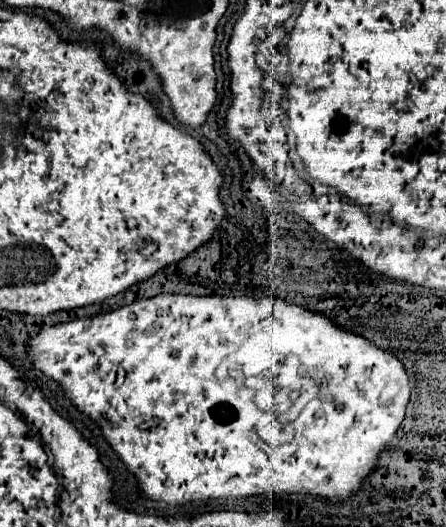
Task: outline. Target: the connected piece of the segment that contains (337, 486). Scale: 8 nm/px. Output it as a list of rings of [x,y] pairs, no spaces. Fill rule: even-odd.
[[[158,295],[152,299],[136,301],[132,305],[120,307],[116,311],[96,315],[90,319],[76,319],[70,323],[44,327],[32,341],[28,349],[34,367],[56,379],[64,391],[66,397],[76,403],[80,411],[86,415],[100,419],[106,417],[114,425],[104,427],[102,433],[108,439],[108,443],[114,447],[114,451],[120,455],[120,459],[126,463],[126,467],[138,477],[140,489],[146,497],[154,501],[174,503],[174,505],[186,505],[210,498],[226,498],[226,495],[234,497],[248,497],[248,495],[260,495],[266,491],[274,493],[312,493],[316,497],[348,497],[354,491],[362,487],[364,477],[372,471],[376,465],[378,453],[388,445],[396,429],[400,427],[404,419],[404,409],[410,399],[410,385],[408,385],[408,373],[404,365],[398,359],[392,359],[392,355],[386,355],[382,349],[366,343],[366,339],[360,339],[358,335],[350,335],[332,323],[326,323],[320,315],[310,315],[310,311],[302,311],[302,307],[294,307],[294,303],[282,303],[282,299],[252,299],[252,297],[192,297],[192,295]],[[288,359],[298,359],[298,377],[302,379],[314,379],[320,387],[318,393],[312,395],[304,409],[298,413],[294,421],[284,423],[280,419],[282,413],[290,411],[292,403],[298,399],[300,391],[290,391],[288,399],[282,403],[274,401],[272,393],[272,379],[280,377],[280,369],[288,363]]]

